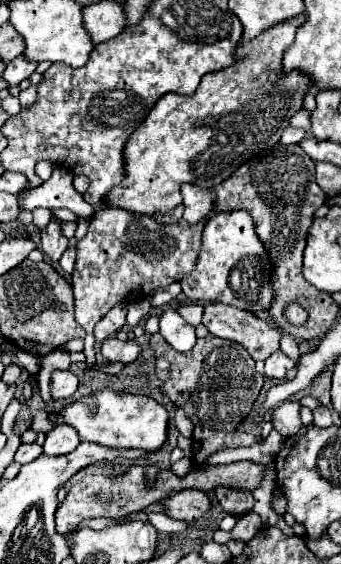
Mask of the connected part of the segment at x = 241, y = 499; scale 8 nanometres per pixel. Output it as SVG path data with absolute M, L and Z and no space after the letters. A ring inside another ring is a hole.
M217 488L213 490L223 510L227 510L231 516L241 518L253 510L253 496L249 492L231 490L231 488Z

